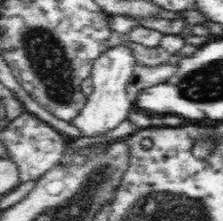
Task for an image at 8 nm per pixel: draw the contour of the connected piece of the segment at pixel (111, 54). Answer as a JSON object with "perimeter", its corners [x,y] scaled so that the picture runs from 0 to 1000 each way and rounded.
{"perimeter":[[[543,176],[525,204],[489,213],[435,258],[413,294],[408,357],[417,362],[417,416],[386,448],[372,493],[314,548],[336,575],[363,584],[372,620],[453,611],[471,593],[516,584],[543,548],[561,548],[587,484],[605,484],[610,439],[570,425],[565,385],[601,303],[619,276],[592,244],[592,226],[565,204],[565,181]]]}

